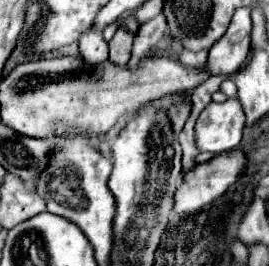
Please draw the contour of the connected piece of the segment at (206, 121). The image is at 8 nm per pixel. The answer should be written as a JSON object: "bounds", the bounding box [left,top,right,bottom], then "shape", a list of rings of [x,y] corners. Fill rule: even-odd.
{"bounds":[195,98,245,154],"shape":[[[237,98],[225,102],[209,102],[195,124],[195,138],[201,152],[223,154],[241,142],[245,126],[243,108]]]}

